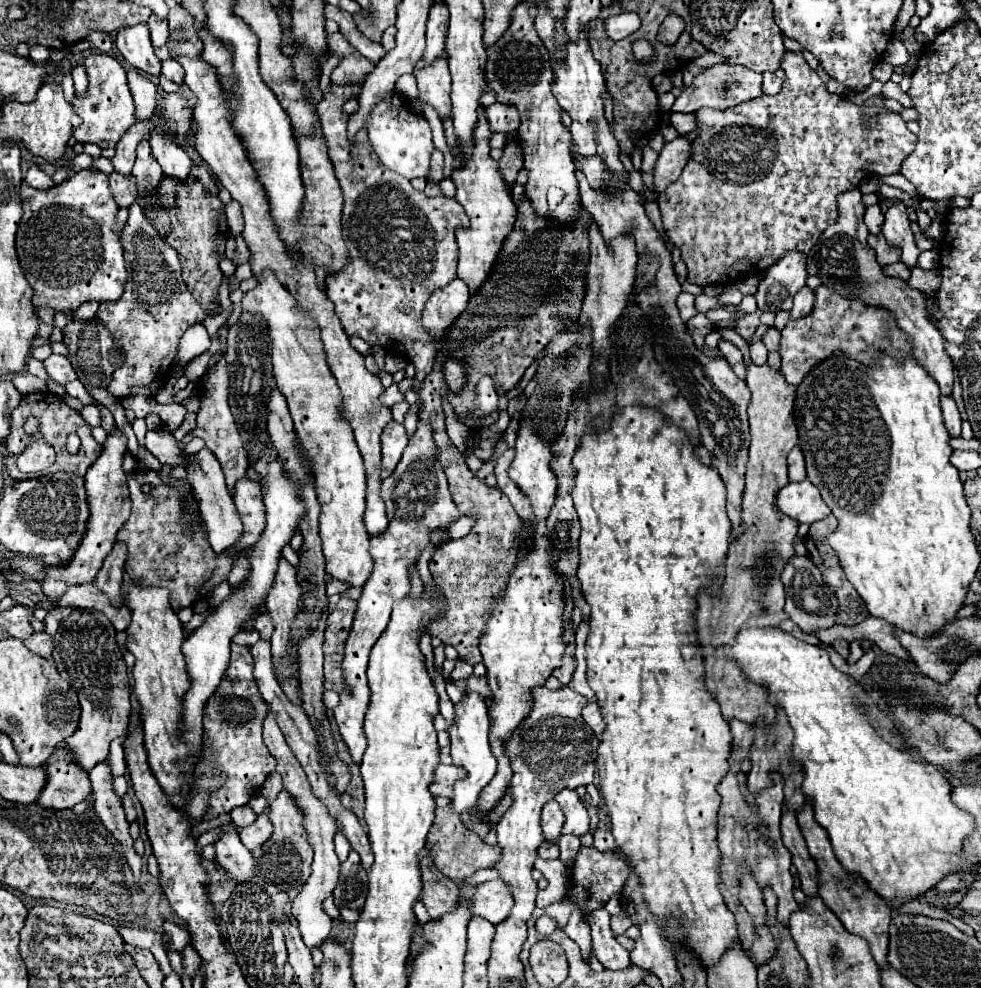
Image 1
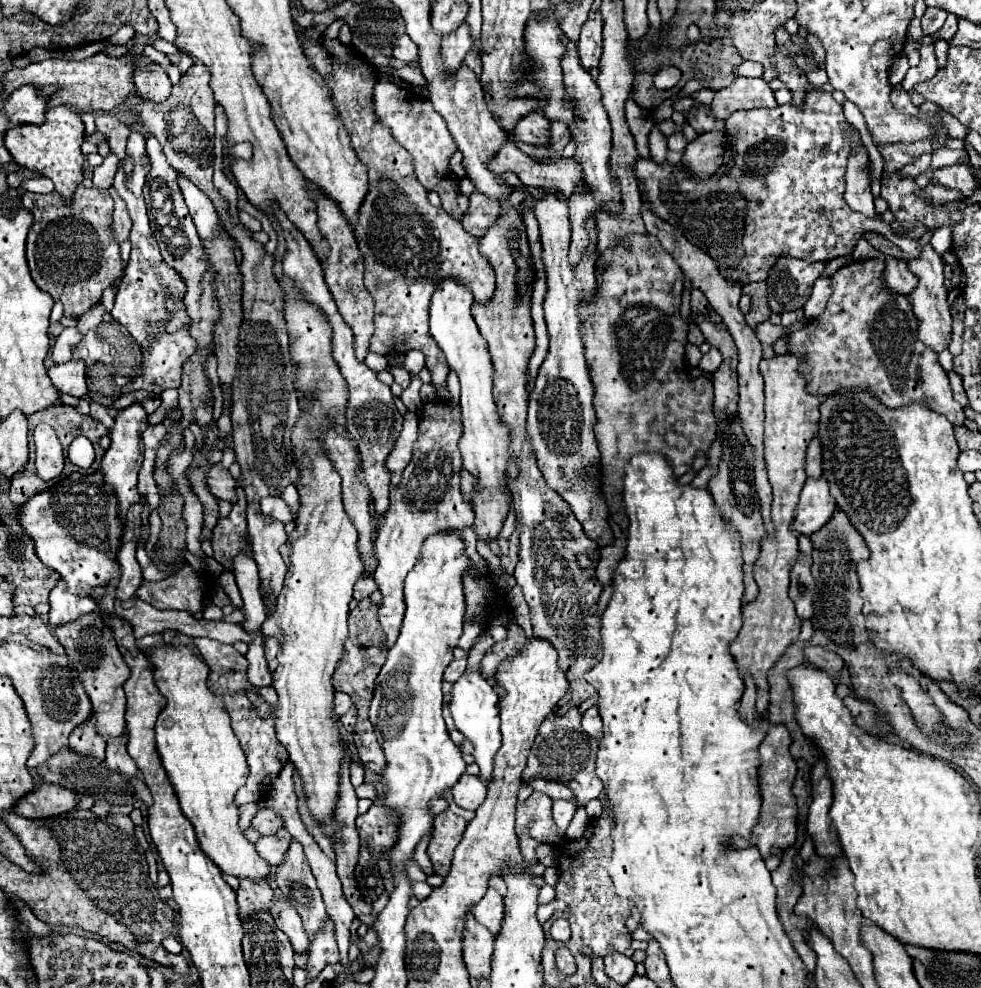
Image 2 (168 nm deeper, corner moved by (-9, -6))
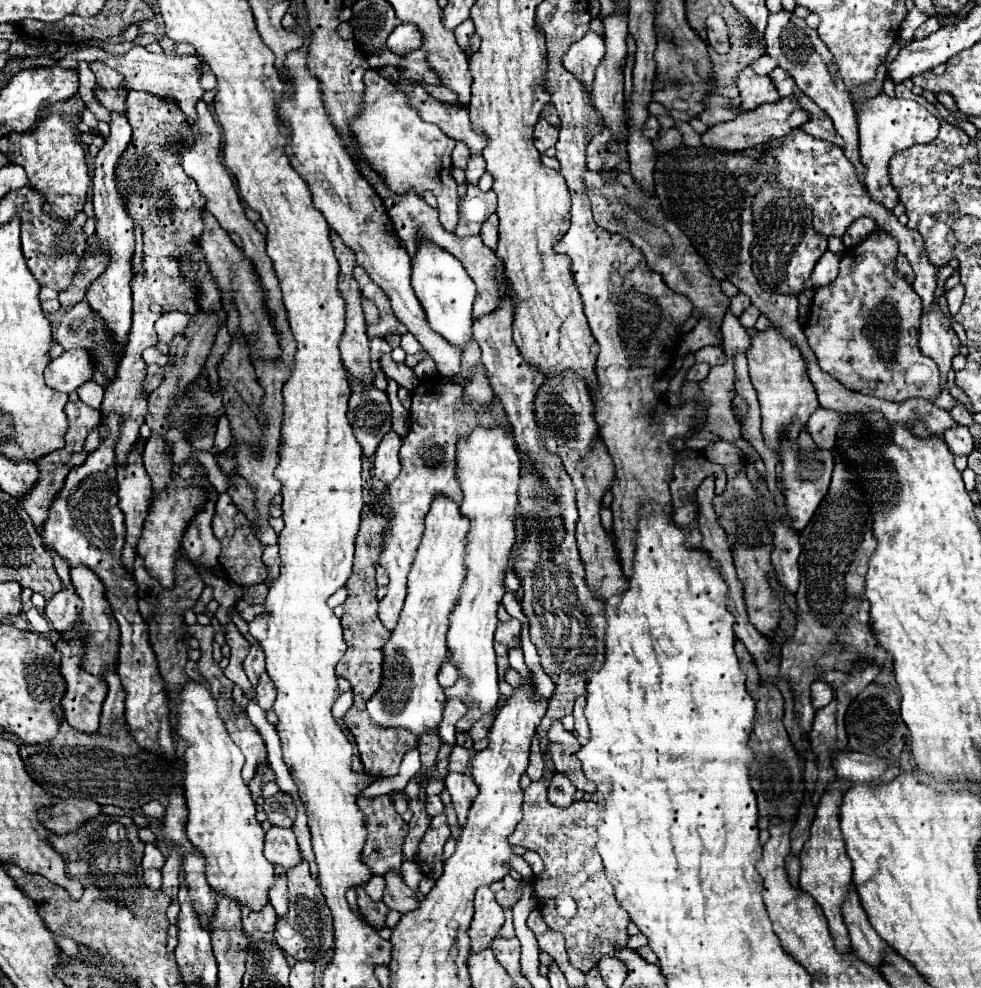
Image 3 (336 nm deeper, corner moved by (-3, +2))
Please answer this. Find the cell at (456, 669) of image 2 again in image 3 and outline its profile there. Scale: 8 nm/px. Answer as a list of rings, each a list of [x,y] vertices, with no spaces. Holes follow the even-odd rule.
[[[447,661],[445,665],[443,665],[443,669],[441,669],[441,673],[439,673],[439,683],[443,685],[443,687],[451,687],[451,685],[455,685],[455,681],[457,681],[457,677],[459,677],[459,673],[457,673],[457,669],[453,669],[453,665]]]

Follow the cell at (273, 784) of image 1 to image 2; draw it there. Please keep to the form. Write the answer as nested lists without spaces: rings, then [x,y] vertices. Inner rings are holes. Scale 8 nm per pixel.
[[[279,829],[279,833],[275,835],[265,835],[255,843],[257,853],[271,865],[279,865],[283,861],[285,851],[289,849],[291,843],[291,835],[285,829]]]

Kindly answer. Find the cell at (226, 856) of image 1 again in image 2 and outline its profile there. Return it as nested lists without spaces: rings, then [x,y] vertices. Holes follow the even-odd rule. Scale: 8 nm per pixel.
[[[239,879],[237,905],[239,905],[239,913],[243,917],[247,917],[255,911],[261,911],[261,909],[269,909],[271,899],[273,899],[273,889],[269,887],[267,879],[263,879],[263,881]]]

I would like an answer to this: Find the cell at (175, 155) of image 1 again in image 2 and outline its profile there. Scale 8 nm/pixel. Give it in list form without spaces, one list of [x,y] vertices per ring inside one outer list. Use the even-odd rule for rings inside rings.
[[[177,173],[177,183],[179,183],[183,199],[189,207],[189,213],[193,217],[193,223],[197,227],[199,237],[201,239],[213,237],[213,233],[219,227],[219,217],[217,217],[217,211],[215,211],[211,199],[197,185],[193,185],[187,177],[183,177],[181,173]]]

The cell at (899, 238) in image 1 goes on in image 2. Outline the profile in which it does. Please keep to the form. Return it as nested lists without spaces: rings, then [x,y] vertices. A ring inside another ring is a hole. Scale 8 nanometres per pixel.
[[[925,243],[925,245],[919,245],[919,257],[907,261],[907,267],[911,273],[915,273],[919,277],[919,285],[909,295],[913,313],[919,321],[917,335],[933,351],[943,351],[951,337],[951,313],[949,313],[949,305],[947,305],[947,289],[943,285],[943,261],[935,253],[931,243]]]

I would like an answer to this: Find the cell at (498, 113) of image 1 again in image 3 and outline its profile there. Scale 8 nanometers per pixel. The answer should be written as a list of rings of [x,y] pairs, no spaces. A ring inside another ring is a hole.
[[[543,117],[539,119],[539,123],[535,125],[535,133],[533,133],[533,139],[535,139],[535,145],[537,145],[537,151],[539,153],[545,153],[549,147],[553,147],[557,143],[557,127],[549,125]]]

